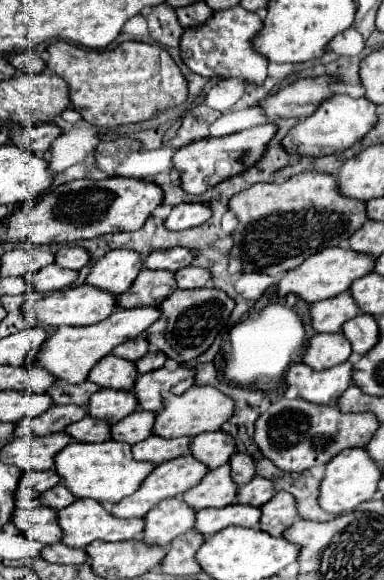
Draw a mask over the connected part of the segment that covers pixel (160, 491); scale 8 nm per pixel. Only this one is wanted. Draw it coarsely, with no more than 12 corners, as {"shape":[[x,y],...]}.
{"shape":[[192,455],[160,463],[114,517],[144,517],[198,485],[208,467]]}

